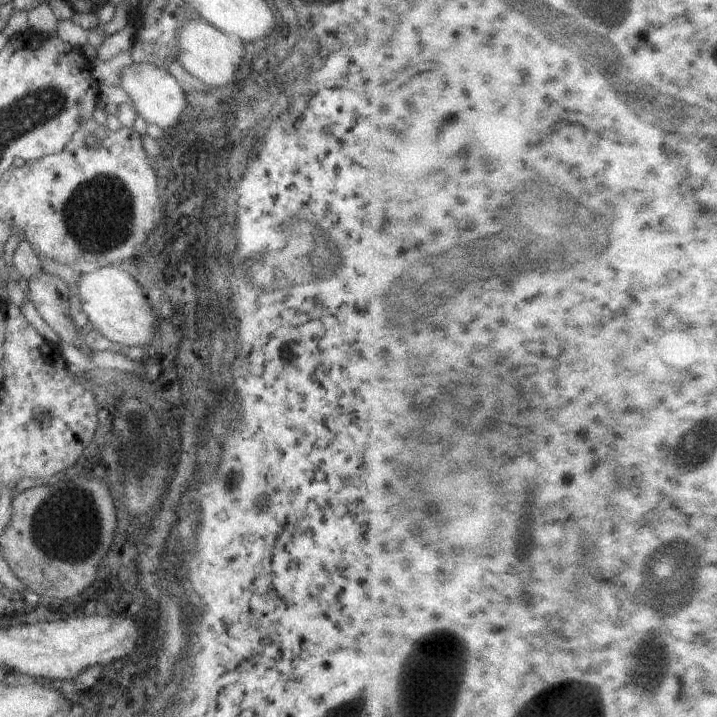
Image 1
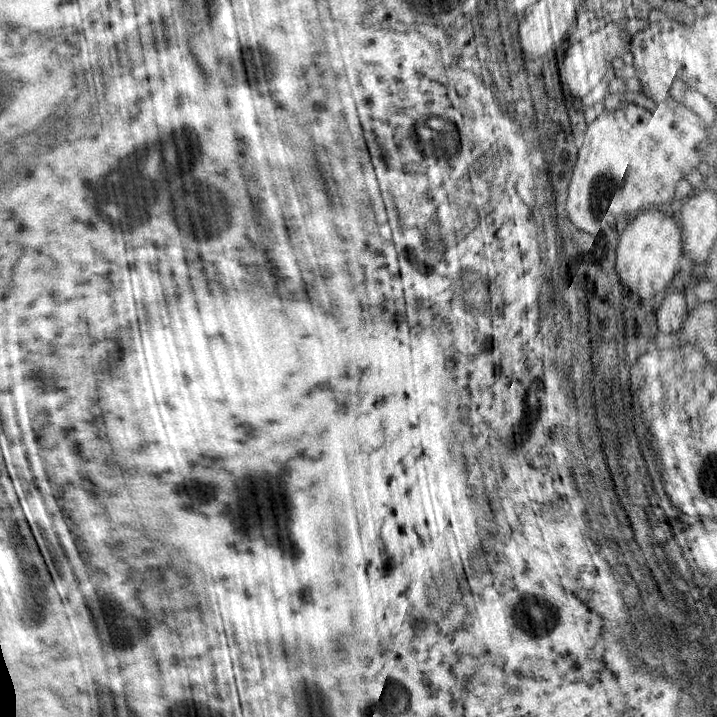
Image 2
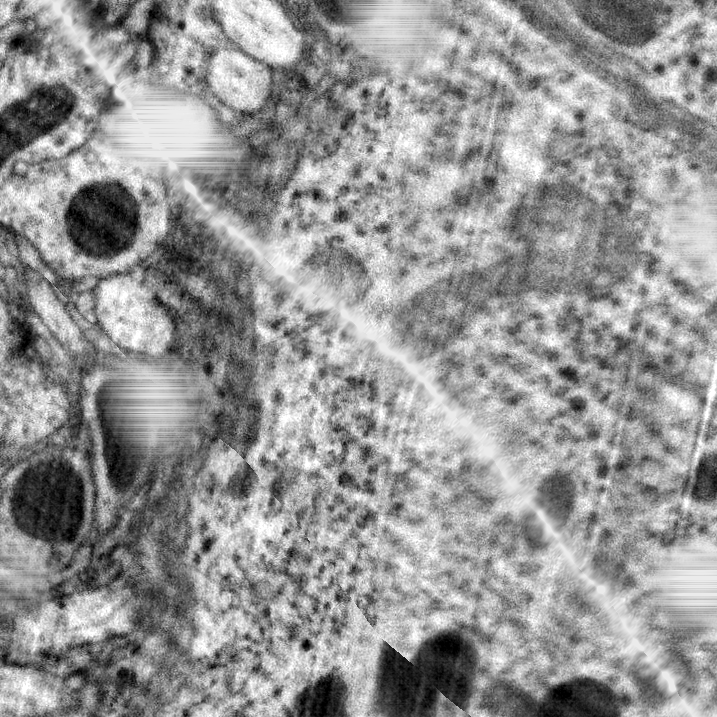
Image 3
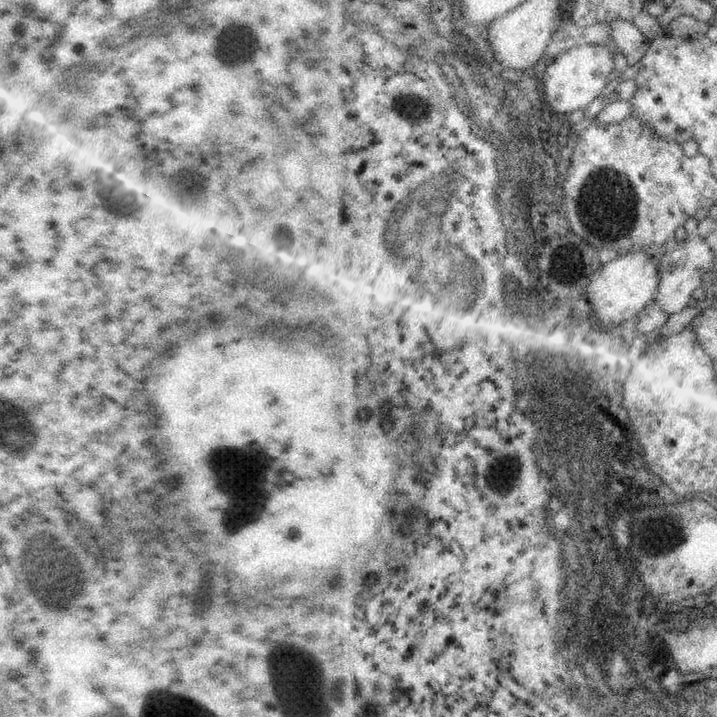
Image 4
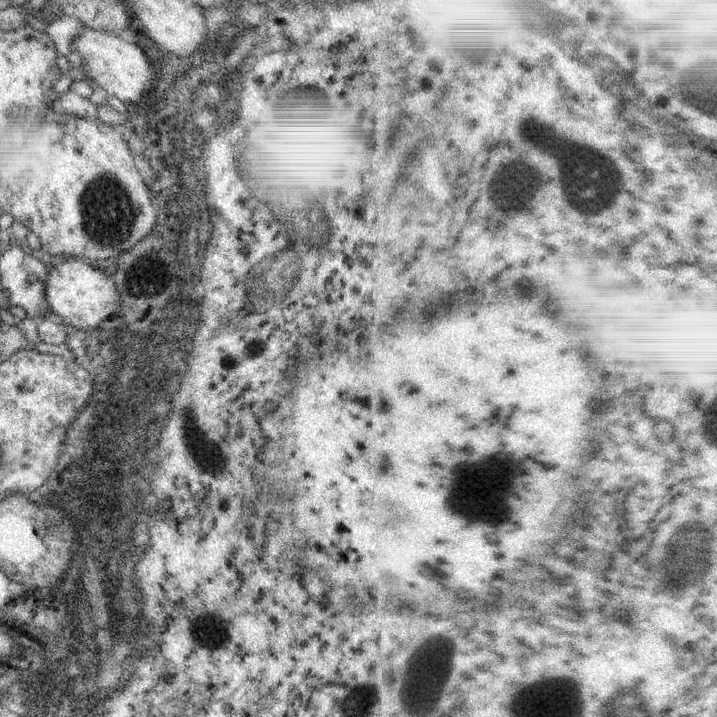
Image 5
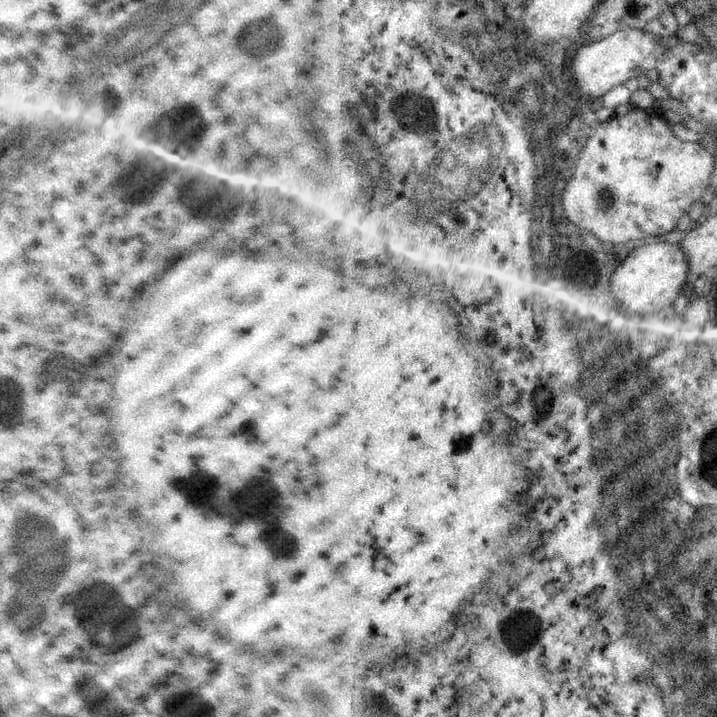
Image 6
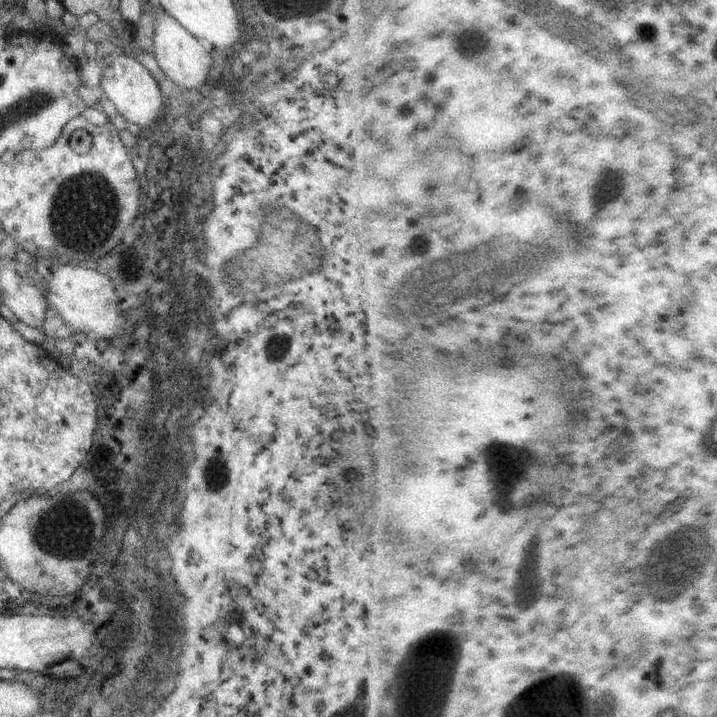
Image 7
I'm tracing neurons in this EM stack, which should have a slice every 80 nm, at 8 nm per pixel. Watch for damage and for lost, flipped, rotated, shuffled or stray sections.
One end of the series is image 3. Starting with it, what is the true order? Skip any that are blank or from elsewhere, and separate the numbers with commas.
3, 1, 7, 4, 5, 2, 6

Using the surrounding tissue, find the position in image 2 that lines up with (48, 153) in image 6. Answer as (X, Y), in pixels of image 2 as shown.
(42, 161)

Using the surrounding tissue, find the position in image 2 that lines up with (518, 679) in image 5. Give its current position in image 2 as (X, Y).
(225, 707)

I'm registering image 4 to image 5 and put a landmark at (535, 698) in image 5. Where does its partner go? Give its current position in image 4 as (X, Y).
(195, 715)

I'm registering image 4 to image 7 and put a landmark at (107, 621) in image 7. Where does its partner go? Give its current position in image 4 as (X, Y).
(611, 628)

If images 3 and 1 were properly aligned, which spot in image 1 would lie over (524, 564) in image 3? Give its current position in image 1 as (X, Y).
(519, 561)

